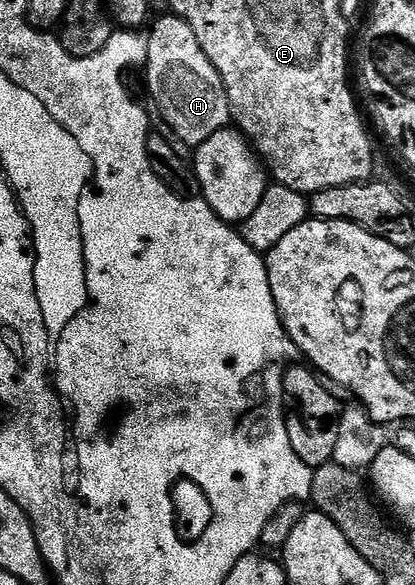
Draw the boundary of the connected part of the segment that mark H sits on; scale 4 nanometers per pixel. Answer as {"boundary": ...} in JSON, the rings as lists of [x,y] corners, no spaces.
{"boundary":[[[169,16],[149,27],[146,43],[148,56],[144,63],[150,94],[158,105],[161,121],[168,123],[185,144],[197,148],[216,132],[231,125],[230,101],[220,72],[204,56],[196,32],[182,18]]]}

